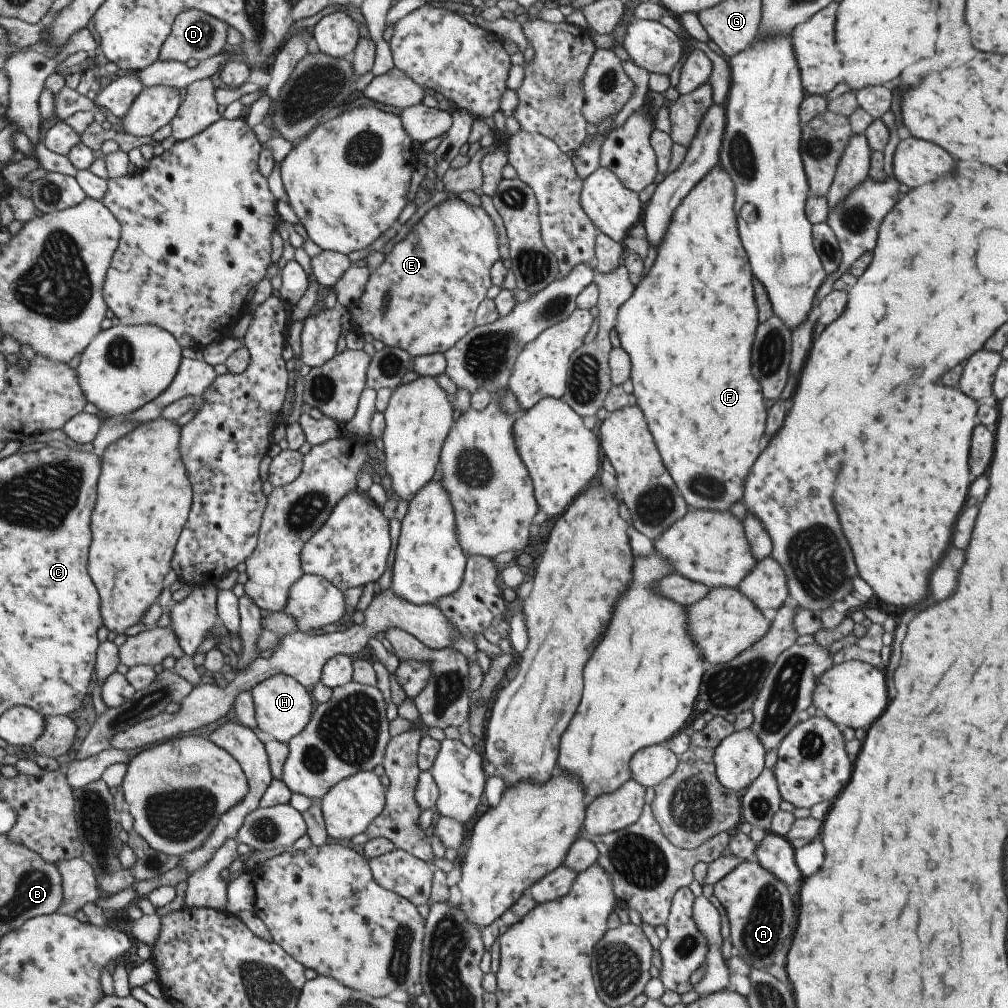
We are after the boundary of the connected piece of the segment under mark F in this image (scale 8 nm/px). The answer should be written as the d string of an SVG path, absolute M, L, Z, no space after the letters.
M716 165L709 173L706 173L702 182L698 182L698 185L694 186L694 189L674 210L668 232L658 246L658 254L656 254L652 268L636 285L632 297L620 306L614 326L620 337L621 348L628 354L632 364L633 401L646 418L648 430L654 436L654 443L660 452L666 471L674 480L686 504L696 510L728 511L734 502L743 500L745 482L750 468L753 467L758 454L760 454L760 440L762 440L764 428L766 428L766 406L764 406L764 398L760 392L760 384L752 376L752 362L750 362L752 340L754 340L754 332L758 326L758 308L756 308L754 290L752 290L752 270L750 270L746 252L742 248L742 242L738 238L736 214L734 214L734 196L736 196L734 192L733 180L720 165Z

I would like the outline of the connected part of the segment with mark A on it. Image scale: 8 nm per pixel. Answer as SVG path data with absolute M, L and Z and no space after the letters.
M744 861L734 870L731 870L722 880L713 884L713 895L718 902L724 906L726 916L730 922L731 935L729 940L732 943L734 952L752 969L767 970L776 964L778 960L784 960L790 950L790 940L798 922L796 906L792 902L792 894L788 885L776 878L766 867L757 862Z

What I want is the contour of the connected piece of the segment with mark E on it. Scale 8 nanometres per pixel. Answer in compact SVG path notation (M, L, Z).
M459 197L434 206L390 254L385 254L384 263L371 270L362 298L348 308L355 329L362 336L370 334L385 346L406 350L412 357L445 354L476 326L476 310L493 286L491 268L500 259L498 236L492 218L482 206L470 206Z

